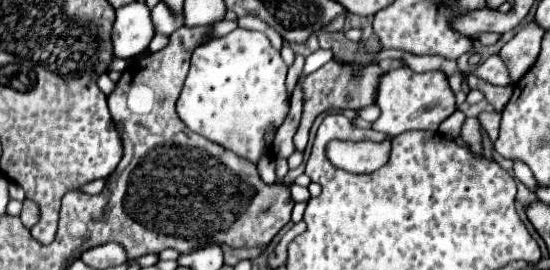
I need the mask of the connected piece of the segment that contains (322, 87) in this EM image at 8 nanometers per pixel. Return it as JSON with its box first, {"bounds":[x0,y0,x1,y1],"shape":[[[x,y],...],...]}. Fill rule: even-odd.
{"bounds":[295,59,383,151],"shape":[[[335,59],[325,63],[315,73],[307,75],[301,81],[301,87],[303,87],[303,93],[305,93],[305,105],[303,105],[303,119],[301,119],[301,125],[299,125],[297,135],[295,135],[295,149],[297,151],[305,151],[309,129],[311,129],[311,125],[317,119],[319,113],[329,111],[329,109],[353,109],[353,111],[359,111],[363,107],[373,105],[375,103],[377,85],[379,85],[379,77],[383,77],[383,71],[381,71],[379,65],[367,65],[357,73],[355,71],[355,63],[341,65]]]}

